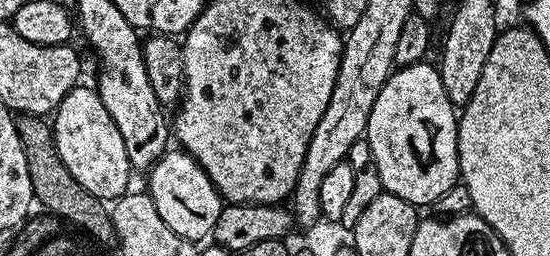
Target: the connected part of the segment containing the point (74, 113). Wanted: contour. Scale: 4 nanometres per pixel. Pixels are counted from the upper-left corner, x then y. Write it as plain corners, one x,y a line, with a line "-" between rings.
77,84
60,101
51,119
56,155
62,164
66,164
66,168
70,168
70,176
74,176
74,180
78,180
86,192
101,200
117,200
129,193
128,181
134,176
134,169
127,159
122,135
112,123
98,90
84,85

